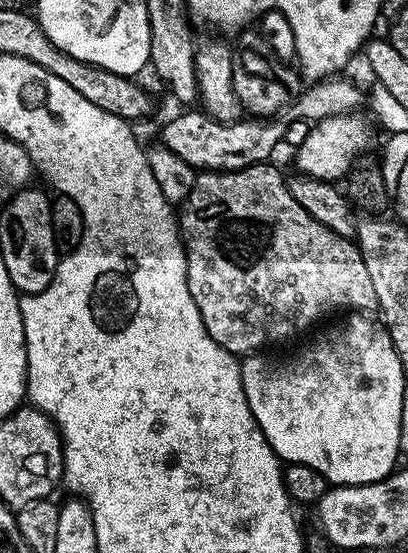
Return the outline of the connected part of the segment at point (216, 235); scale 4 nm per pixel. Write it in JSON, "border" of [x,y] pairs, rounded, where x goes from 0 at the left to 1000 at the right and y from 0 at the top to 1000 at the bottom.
{"border":[[[652,295],[645,298],[618,298],[603,306],[588,306],[586,309],[566,309],[564,313],[517,313],[510,309],[493,309],[483,315],[483,329],[478,338],[458,353],[451,369],[441,373],[439,378],[439,412],[444,418],[444,439],[453,445],[453,474],[458,476],[458,519],[468,526],[468,541],[478,541],[478,555],[488,555],[488,570],[498,577],[498,591],[507,591],[507,599],[517,606],[517,613],[527,613],[527,620],[537,620],[537,627],[547,627],[574,642],[630,642],[642,637],[640,631],[647,624],[679,624],[686,617],[708,617],[716,609],[728,609],[735,602],[748,602],[757,593],[765,591],[775,580],[787,580],[794,577],[804,566],[826,566],[833,559],[855,559],[846,562],[914,562],[924,559],[924,535],[919,533],[919,519],[909,514],[909,495],[900,490],[900,476],[890,476],[890,461],[885,452],[875,448],[873,441],[863,434],[836,429],[824,423],[821,418],[806,416],[792,403],[777,401],[762,392],[723,363],[713,353],[713,345],[701,335],[701,322],[694,318],[689,322],[689,313],[679,306],[667,306],[667,297]]]}

